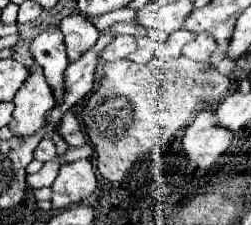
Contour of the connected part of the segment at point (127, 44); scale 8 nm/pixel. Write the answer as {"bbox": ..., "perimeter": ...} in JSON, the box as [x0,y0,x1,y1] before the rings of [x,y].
{"bbox":[101,35,137,61],"perimeter":[[[119,35],[119,37],[113,39],[113,43],[109,43],[109,45],[103,49],[101,57],[103,57],[105,61],[117,61],[117,59],[127,57],[127,55],[133,53],[135,49],[137,49],[137,45],[135,45],[135,37],[133,37],[133,35]]]}

